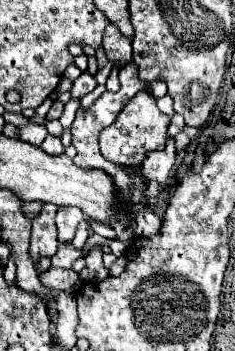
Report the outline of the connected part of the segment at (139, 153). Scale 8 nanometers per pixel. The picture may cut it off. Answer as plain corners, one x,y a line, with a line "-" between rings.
137,93
129,101
129,105
123,107
115,123
103,129
103,133
99,135
101,153
105,159
119,165
141,165
143,159
147,157
147,151
163,149
167,127
169,127
169,117
157,109
155,97
151,97
149,93

